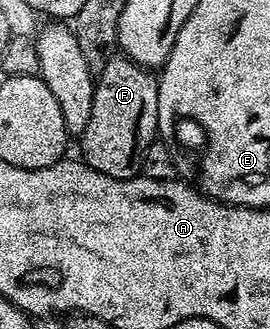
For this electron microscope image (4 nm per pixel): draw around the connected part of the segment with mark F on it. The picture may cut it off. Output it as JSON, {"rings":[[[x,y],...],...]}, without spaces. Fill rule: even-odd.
{"rings":[[[116,52],[104,61],[104,66],[95,75],[92,91],[94,108],[90,108],[90,120],[86,123],[86,132],[78,135],[82,161],[90,168],[102,172],[111,178],[135,178],[141,173],[140,161],[144,159],[146,148],[157,141],[158,131],[158,82],[147,69],[136,65],[123,53]]]}

